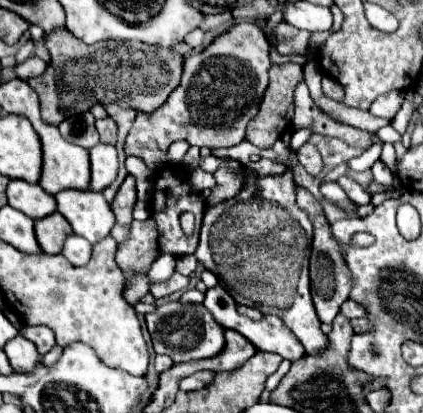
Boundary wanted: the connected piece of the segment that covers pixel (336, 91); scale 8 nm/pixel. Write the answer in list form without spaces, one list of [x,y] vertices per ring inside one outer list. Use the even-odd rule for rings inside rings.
[[[323,77],[321,89],[323,89],[323,95],[329,97],[329,99],[343,99],[341,85],[337,85],[337,81],[333,81],[331,77]]]

